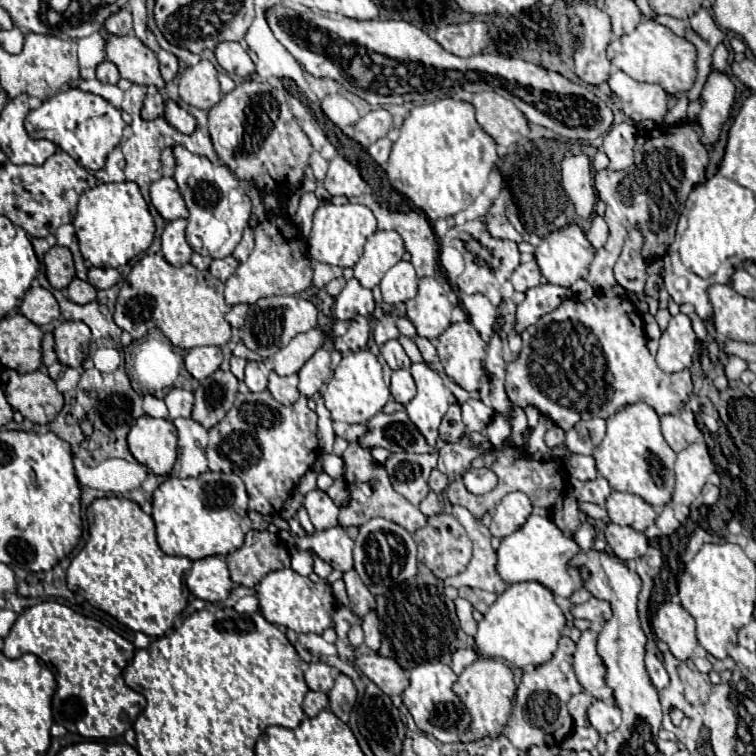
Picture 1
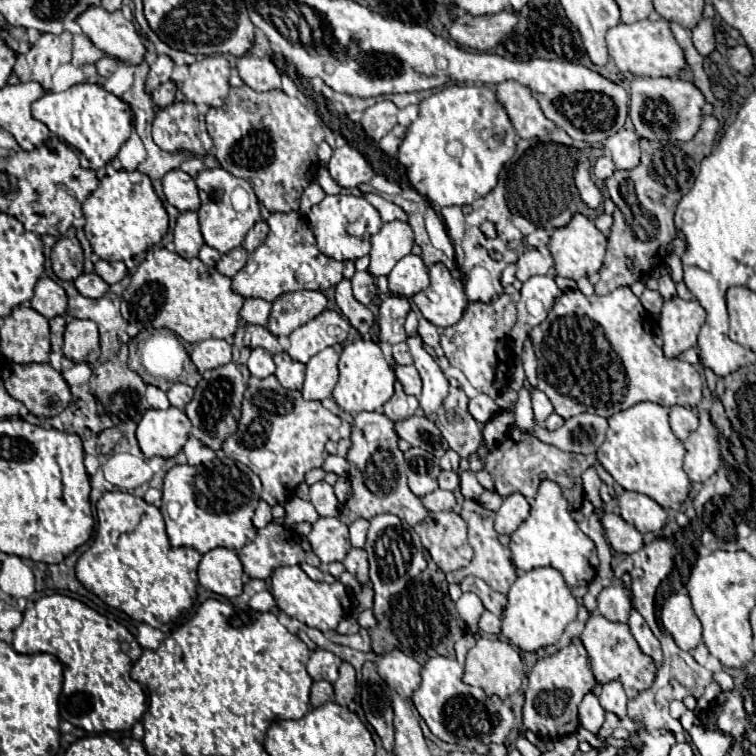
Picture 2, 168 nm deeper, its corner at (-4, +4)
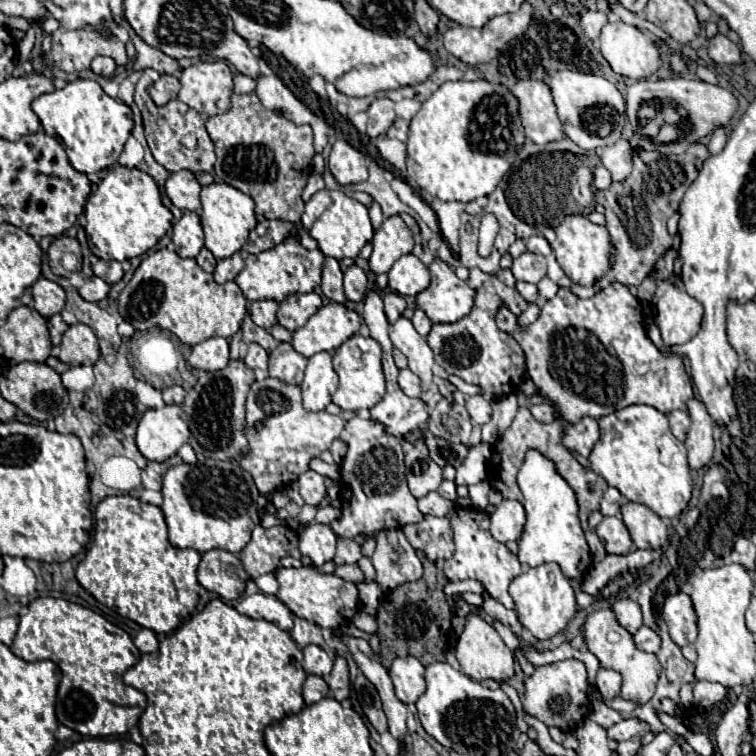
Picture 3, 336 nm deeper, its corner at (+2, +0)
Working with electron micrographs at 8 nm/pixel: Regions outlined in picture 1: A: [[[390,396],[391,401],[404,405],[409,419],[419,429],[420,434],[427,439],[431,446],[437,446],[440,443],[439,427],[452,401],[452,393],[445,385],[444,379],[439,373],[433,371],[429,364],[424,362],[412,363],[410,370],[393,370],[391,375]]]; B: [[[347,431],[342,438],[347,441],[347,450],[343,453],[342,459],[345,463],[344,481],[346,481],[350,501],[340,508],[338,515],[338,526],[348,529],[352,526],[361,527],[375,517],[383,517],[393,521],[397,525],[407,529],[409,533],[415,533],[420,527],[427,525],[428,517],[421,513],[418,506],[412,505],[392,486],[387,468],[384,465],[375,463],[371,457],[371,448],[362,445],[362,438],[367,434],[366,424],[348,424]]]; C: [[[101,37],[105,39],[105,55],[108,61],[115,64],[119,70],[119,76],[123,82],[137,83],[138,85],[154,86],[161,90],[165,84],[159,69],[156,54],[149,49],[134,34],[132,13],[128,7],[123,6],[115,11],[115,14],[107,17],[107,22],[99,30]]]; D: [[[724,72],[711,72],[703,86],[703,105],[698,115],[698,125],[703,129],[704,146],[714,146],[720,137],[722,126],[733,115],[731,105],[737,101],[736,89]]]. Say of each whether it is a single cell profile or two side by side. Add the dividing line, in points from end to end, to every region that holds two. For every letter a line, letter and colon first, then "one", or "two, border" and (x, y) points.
A: two, border (410, 370), (410, 375), (415, 384), (415, 393), (404, 406)
B: one
C: two, border (103, 26), (111, 33), (133, 34)
D: one

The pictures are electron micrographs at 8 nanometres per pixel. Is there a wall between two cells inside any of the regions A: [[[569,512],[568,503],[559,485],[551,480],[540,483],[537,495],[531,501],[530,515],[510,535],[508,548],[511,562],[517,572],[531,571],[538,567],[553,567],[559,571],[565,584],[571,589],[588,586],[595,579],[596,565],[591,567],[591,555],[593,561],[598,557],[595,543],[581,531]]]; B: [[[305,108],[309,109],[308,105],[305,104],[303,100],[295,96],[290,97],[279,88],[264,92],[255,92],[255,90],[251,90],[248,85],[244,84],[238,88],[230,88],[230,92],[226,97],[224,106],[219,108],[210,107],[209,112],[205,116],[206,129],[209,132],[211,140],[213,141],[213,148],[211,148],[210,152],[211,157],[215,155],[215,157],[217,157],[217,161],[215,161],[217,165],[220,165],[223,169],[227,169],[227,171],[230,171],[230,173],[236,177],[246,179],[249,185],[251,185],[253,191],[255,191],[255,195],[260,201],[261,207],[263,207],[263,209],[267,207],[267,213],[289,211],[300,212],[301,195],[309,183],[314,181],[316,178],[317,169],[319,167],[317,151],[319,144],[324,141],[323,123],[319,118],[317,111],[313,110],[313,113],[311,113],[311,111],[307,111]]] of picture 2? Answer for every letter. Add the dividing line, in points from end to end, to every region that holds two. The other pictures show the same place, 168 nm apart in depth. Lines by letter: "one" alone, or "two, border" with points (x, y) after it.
A: one
B: one

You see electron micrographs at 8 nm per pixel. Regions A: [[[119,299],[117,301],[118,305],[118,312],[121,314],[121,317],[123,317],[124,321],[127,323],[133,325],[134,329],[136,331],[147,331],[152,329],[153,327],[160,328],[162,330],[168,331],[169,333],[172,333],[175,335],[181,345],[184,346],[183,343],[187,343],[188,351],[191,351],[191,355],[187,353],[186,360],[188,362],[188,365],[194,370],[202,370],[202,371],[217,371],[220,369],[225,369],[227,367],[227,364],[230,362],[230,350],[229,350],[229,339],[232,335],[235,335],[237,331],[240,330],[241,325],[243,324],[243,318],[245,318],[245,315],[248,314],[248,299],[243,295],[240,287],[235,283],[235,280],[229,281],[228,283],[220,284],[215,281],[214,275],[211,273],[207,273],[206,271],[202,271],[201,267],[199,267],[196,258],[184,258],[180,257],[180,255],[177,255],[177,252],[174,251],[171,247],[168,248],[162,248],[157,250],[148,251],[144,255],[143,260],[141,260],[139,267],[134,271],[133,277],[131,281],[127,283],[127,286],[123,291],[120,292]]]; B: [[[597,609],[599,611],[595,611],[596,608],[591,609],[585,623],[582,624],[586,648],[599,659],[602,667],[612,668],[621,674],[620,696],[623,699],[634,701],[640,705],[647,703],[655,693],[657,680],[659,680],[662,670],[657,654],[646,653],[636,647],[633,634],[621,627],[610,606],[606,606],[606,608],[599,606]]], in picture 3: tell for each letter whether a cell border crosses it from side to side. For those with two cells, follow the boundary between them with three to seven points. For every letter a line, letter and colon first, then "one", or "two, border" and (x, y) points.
A: two, border (228, 339), (222, 336), (211, 336), (188, 347)
B: one

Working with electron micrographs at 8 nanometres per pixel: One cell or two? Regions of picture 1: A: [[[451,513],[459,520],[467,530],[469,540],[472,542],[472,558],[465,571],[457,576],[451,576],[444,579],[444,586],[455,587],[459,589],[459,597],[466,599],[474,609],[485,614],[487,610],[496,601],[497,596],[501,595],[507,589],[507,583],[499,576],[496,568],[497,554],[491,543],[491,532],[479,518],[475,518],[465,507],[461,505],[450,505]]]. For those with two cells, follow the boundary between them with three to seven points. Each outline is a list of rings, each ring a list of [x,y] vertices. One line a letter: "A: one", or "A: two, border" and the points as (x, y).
A: two, border (459, 589), (464, 585), (468, 585), (489, 590), (497, 595)

